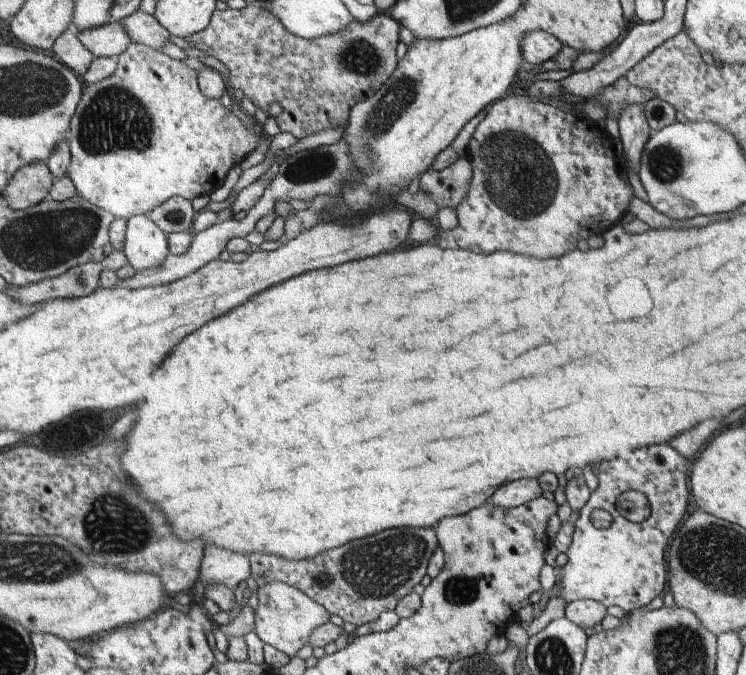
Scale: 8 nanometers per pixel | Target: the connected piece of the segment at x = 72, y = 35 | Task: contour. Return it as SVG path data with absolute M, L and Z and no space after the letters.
M68 28L51 46L56 58L66 66L71 66L76 74L83 74L91 67L95 56L78 40L75 31Z

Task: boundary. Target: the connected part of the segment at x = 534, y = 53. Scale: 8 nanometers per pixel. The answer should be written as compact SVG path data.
M532 31L522 40L524 60L530 64L544 64L551 60L562 48L559 38L544 31Z

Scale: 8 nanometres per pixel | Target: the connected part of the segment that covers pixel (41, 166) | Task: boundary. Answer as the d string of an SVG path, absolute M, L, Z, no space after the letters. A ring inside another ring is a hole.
M36 161L19 168L11 182L1 192L1 200L16 210L24 210L49 198L51 186L56 181L52 171L48 168L47 161Z

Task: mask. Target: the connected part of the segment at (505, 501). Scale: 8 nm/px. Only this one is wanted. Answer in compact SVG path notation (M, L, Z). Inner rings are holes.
M526 477L499 486L489 500L496 506L517 507L543 494L538 479Z

